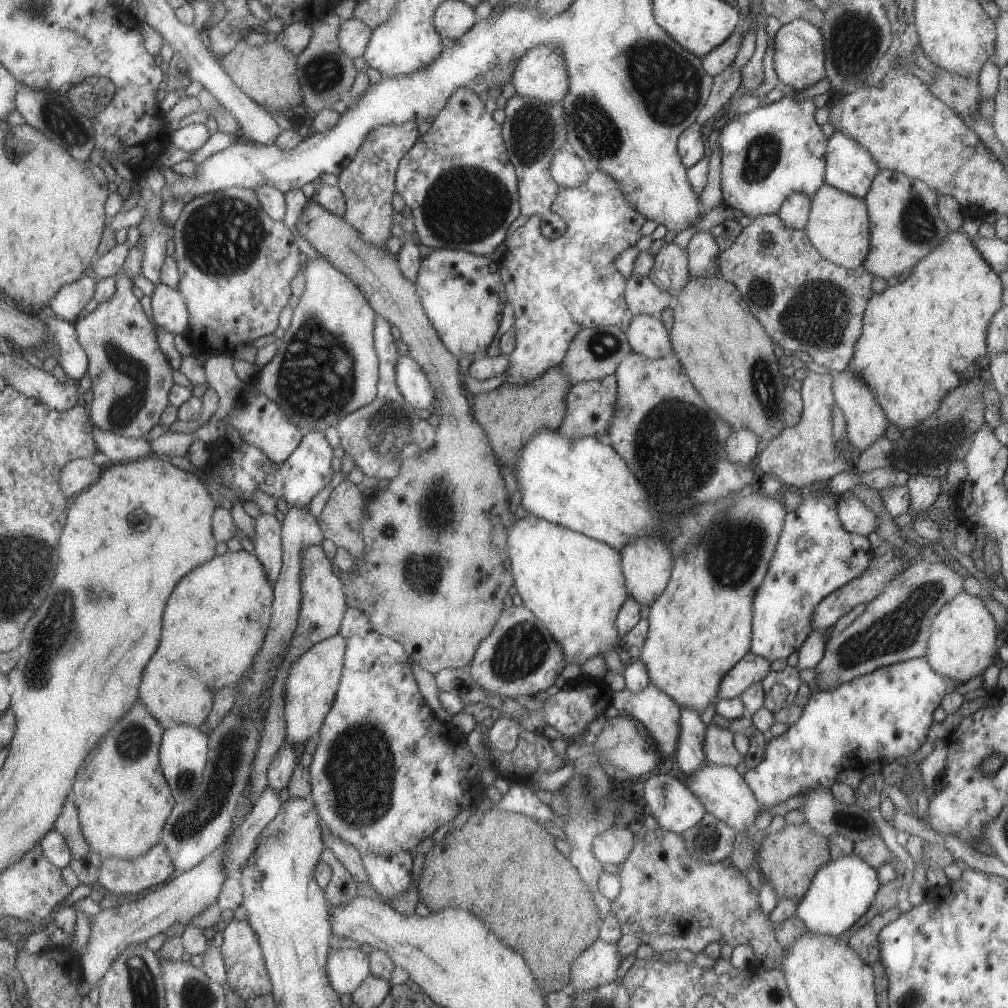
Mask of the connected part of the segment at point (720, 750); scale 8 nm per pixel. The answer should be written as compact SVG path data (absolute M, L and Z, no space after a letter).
M708 725L705 738L705 753L710 764L736 767L744 757L734 747L734 733L728 729Z

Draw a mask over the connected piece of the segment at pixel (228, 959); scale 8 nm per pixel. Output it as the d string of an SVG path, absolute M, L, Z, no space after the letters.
M234 918L226 928L218 934L218 944L227 968L229 987L247 1002L250 998L266 996L273 992L272 981L266 968L261 942L247 920Z

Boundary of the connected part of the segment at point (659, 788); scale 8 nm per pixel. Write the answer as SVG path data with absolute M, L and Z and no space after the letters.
M659 774L646 780L644 800L660 828L681 834L707 813L702 801L674 776Z

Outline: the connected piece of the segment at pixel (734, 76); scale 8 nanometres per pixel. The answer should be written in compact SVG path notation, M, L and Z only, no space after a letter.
M734 63L719 75L713 78L713 87L706 101L705 107L700 111L697 122L704 126L719 110L722 110L730 99L737 94L741 86L741 69L734 67Z

